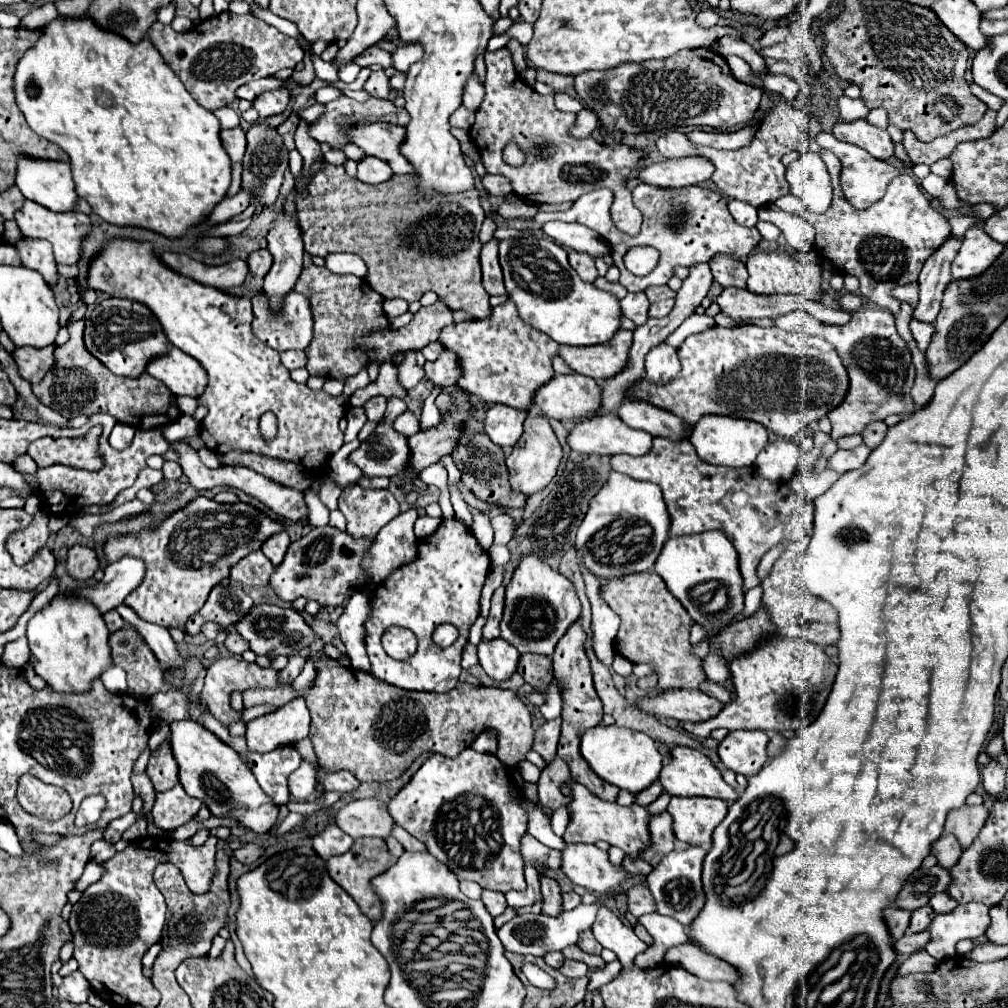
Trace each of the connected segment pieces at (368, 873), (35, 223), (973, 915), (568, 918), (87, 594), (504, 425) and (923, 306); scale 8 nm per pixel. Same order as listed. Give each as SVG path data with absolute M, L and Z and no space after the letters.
M361 837L361 839L355 839L353 847L349 849L349 853L343 853L343 855L335 855L331 859L327 859L327 871L331 875L331 879L341 885L353 899L355 903L359 905L359 909L371 919L371 921L377 921L377 917L381 917L381 901L377 901L377 895L371 891L371 877L375 877L377 873L389 869L397 859L393 855L389 855L387 851L387 845L383 839L379 837Z
M25 199L23 207L15 213L15 221L25 237L43 237L53 245L55 261L63 265L75 265L79 259L79 249L81 249L81 237L89 233L89 217L85 213L53 213L51 209L45 209L37 205L35 201Z
M977 901L957 905L949 913L937 913L929 925L929 943L925 951L937 961L955 957L955 945L961 939L975 939L989 927L989 907Z
M629 875L615 891L603 893L595 903L591 903L591 905L581 903L581 905L575 907L573 911L563 911L563 913L557 915L557 917L549 917L549 915L545 915L545 913L539 913L539 915L535 915L535 913L517 915L517 917L511 919L509 923L505 923L505 925L497 931L497 935L499 935L499 939L503 941L505 949L511 951L511 953L545 957L545 955L551 953L551 951L563 951L565 947L575 945L577 939L581 937L581 933L583 933L585 929L591 929L591 925L595 923L597 911L599 911L601 907L605 907L609 899L615 899L615 897L619 897L619 895L627 895L635 885L643 885L645 881L647 881L647 875Z
M121 559L113 565L107 565L105 577L95 587L83 587L67 591L65 595L73 595L79 599L87 599L97 605L101 613L107 613L123 603L123 599L141 583L145 575L145 565L137 559Z
M495 403L485 417L485 433L491 437L493 443L501 447L515 445L523 433L525 417L527 417L527 411L523 409Z
M949 235L941 249L937 249L923 265L919 275L919 305L913 311L913 317L925 323L933 323L939 309L945 287L951 283L951 261L961 249L963 239Z

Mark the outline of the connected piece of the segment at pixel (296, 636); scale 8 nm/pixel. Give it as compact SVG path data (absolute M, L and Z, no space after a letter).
M255 605L235 629L249 641L251 651L257 655L297 655L307 651L307 647L315 641L313 627L293 607L283 609L277 605Z

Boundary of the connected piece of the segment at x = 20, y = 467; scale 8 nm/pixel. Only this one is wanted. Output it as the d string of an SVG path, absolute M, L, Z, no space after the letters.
M23 453L23 455L19 455L17 459L15 459L15 469L17 471L21 471L21 473L25 473L25 475L37 475L37 463L27 455L27 453Z

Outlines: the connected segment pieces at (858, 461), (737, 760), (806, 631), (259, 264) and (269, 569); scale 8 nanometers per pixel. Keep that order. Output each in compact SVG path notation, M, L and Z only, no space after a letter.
M859 445L857 449L851 449L851 451L839 449L835 455L831 455L827 459L827 465L837 473L853 471L853 469L859 469L867 461L869 453L871 453L871 449L867 449L867 445Z
M731 731L719 743L717 753L727 769L749 777L769 763L767 743L769 737L765 731Z
M805 623L801 627L801 635L807 641L813 641L821 647L827 647L827 645L835 645L839 641L841 631L837 625L829 625L829 623Z
M259 249L259 251L253 251L249 257L247 257L247 265L249 265L249 273L255 275L255 277L265 277L265 273L269 271L273 263L273 257L269 255L267 249Z
M253 551L247 557L243 557L237 565L233 565L229 577L241 585L261 587L261 585L269 585L273 571L275 567L263 555L263 551Z

